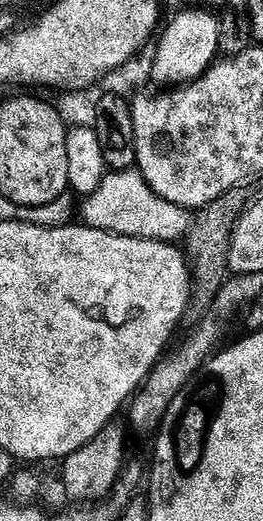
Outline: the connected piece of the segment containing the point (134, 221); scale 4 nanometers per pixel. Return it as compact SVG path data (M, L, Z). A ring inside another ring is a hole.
M116 170L103 176L95 193L84 200L84 224L120 237L146 238L149 241L176 244L182 242L192 227L192 214L175 203L169 203L150 189L140 170Z

